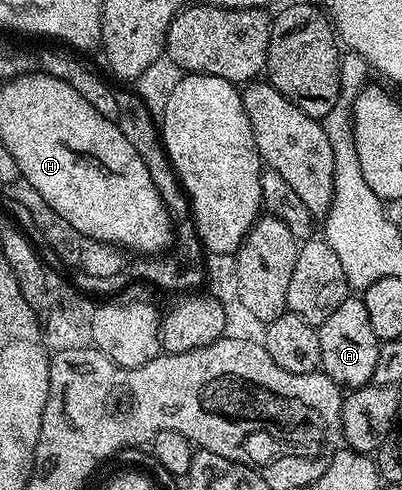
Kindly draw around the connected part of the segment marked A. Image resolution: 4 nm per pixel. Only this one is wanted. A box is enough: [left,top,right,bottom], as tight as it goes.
[318,297,381,389]

